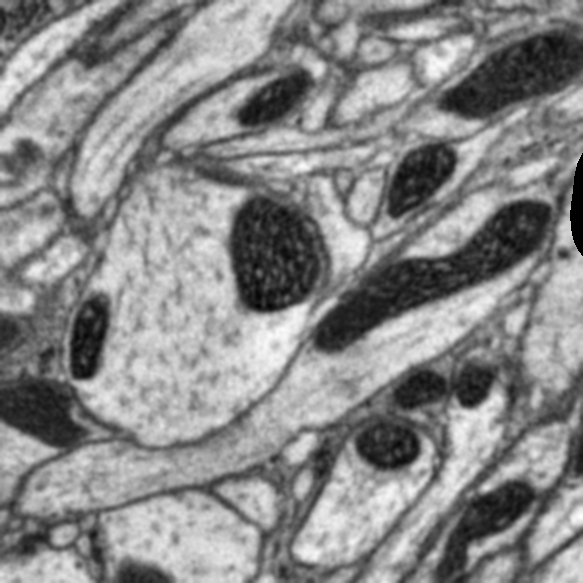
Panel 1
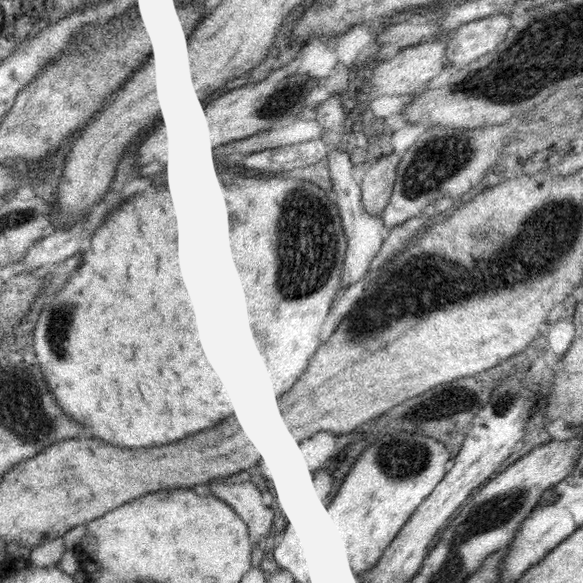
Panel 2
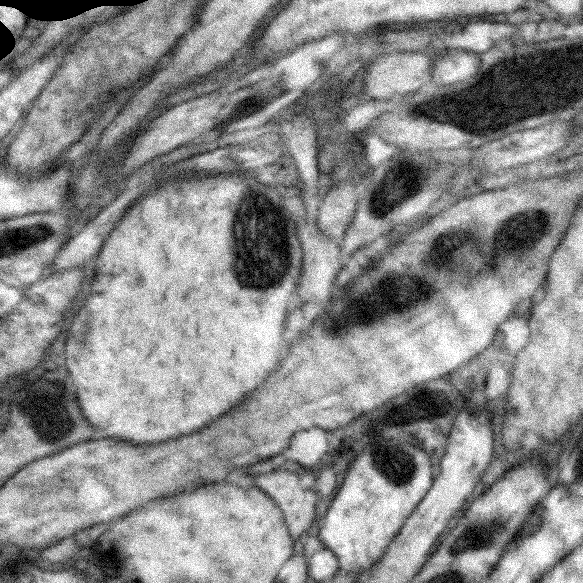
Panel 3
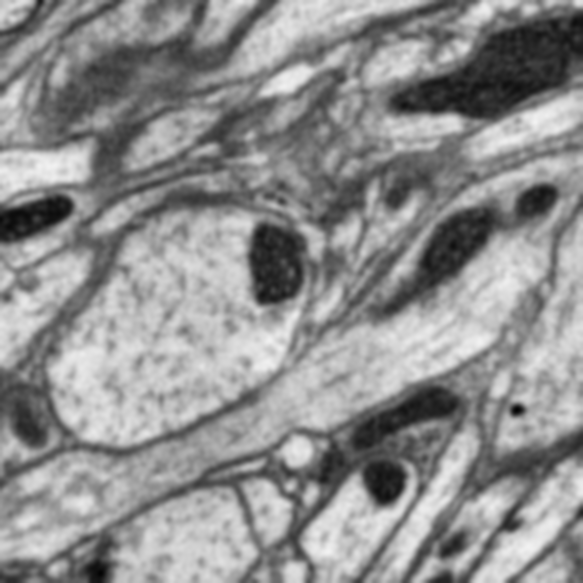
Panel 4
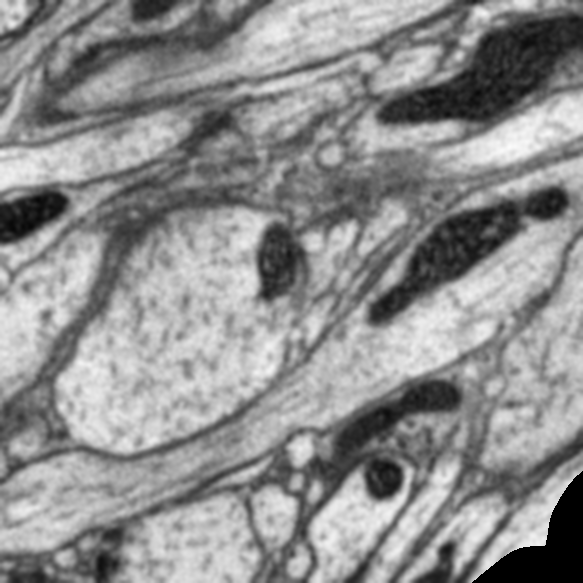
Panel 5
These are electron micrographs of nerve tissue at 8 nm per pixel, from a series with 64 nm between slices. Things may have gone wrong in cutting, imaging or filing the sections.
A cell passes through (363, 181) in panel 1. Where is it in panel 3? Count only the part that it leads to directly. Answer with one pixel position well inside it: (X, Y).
(336, 206)

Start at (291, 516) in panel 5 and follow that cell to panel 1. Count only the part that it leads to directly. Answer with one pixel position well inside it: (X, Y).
(254, 497)

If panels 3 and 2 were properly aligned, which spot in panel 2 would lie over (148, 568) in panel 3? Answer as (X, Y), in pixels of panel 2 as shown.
(122, 572)

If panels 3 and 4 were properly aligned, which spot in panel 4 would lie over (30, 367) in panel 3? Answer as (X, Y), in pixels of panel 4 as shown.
(5, 360)

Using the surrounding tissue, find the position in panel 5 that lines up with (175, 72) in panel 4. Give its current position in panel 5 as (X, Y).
(176, 65)

